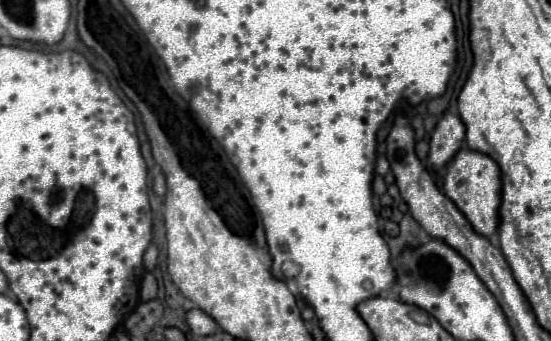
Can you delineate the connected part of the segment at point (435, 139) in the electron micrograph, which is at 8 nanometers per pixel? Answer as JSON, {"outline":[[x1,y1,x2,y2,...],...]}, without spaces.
{"outline":[[444,111,444,115,438,121,438,125,434,127,434,133,430,139,428,159,434,169,444,167,456,155,456,151,462,147,464,133,466,133,466,127,464,127,462,119,450,111]]}

